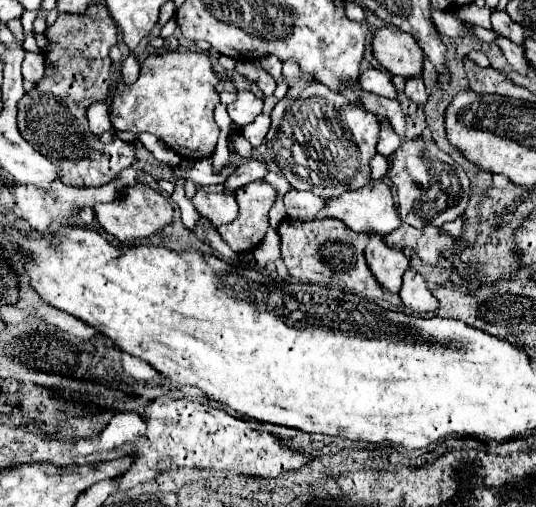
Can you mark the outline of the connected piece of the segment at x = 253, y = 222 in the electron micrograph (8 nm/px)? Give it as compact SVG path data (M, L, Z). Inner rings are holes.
M265 181L249 183L235 193L241 209L237 221L217 227L217 233L235 253L253 251L263 241L269 229L269 211L277 195L277 189Z

